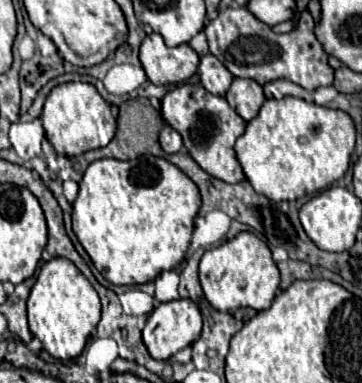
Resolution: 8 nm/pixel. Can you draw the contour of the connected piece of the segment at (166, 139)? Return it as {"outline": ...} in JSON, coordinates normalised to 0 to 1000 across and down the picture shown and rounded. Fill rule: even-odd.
{"outline":[[[459,324],[442,350],[442,381],[459,402],[486,402],[503,386],[503,355],[475,329]]]}

